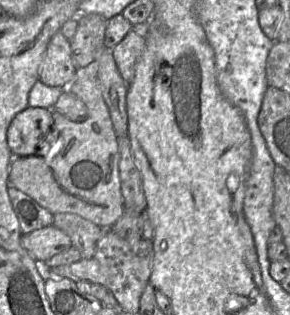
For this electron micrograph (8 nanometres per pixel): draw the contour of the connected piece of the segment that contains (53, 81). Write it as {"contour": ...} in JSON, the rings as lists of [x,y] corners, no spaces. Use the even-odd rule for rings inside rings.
{"contour":[[[59,30],[50,39],[39,68],[39,80],[49,86],[63,87],[76,74],[70,40]]]}

